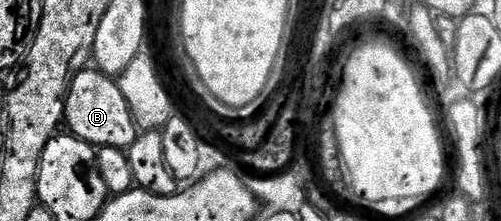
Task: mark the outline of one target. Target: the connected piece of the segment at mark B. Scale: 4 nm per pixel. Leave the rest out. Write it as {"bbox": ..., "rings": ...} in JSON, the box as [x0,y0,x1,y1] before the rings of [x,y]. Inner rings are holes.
{"bbox":[64,67,139,150],"rings":[[[94,67],[78,71],[65,96],[64,122],[68,132],[95,147],[128,150],[137,139],[139,128],[118,82]]]}

